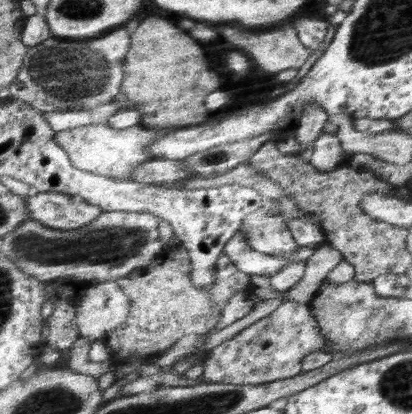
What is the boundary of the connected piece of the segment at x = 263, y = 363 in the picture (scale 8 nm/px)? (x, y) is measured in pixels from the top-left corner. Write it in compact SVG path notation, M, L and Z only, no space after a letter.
M286 301L269 317L247 326L236 336L209 351L200 378L204 383L243 385L271 383L299 375L302 359L314 351L332 353L328 342L320 334L318 322L310 314L308 304Z

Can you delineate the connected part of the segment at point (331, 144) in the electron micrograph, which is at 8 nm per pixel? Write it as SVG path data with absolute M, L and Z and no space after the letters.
M322 132L310 146L306 162L321 172L326 172L337 168L340 155L342 155L342 147L336 133Z

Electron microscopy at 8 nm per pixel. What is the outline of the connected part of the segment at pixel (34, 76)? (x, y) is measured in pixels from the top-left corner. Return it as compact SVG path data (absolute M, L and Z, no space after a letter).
M126 26L112 34L92 39L50 37L29 48L25 63L16 80L8 87L10 95L28 102L36 111L56 112L78 109L94 109L110 103L121 92L125 78L125 60L132 47L132 35Z

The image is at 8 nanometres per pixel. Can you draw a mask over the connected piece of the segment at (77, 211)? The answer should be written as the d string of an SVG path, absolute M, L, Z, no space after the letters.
M58 192L36 194L26 200L26 207L30 219L52 229L68 231L85 228L105 212L80 196Z

